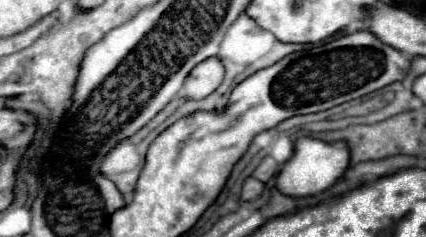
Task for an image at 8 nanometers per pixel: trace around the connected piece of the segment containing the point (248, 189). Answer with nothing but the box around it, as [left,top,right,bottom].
[242,178,266,200]

